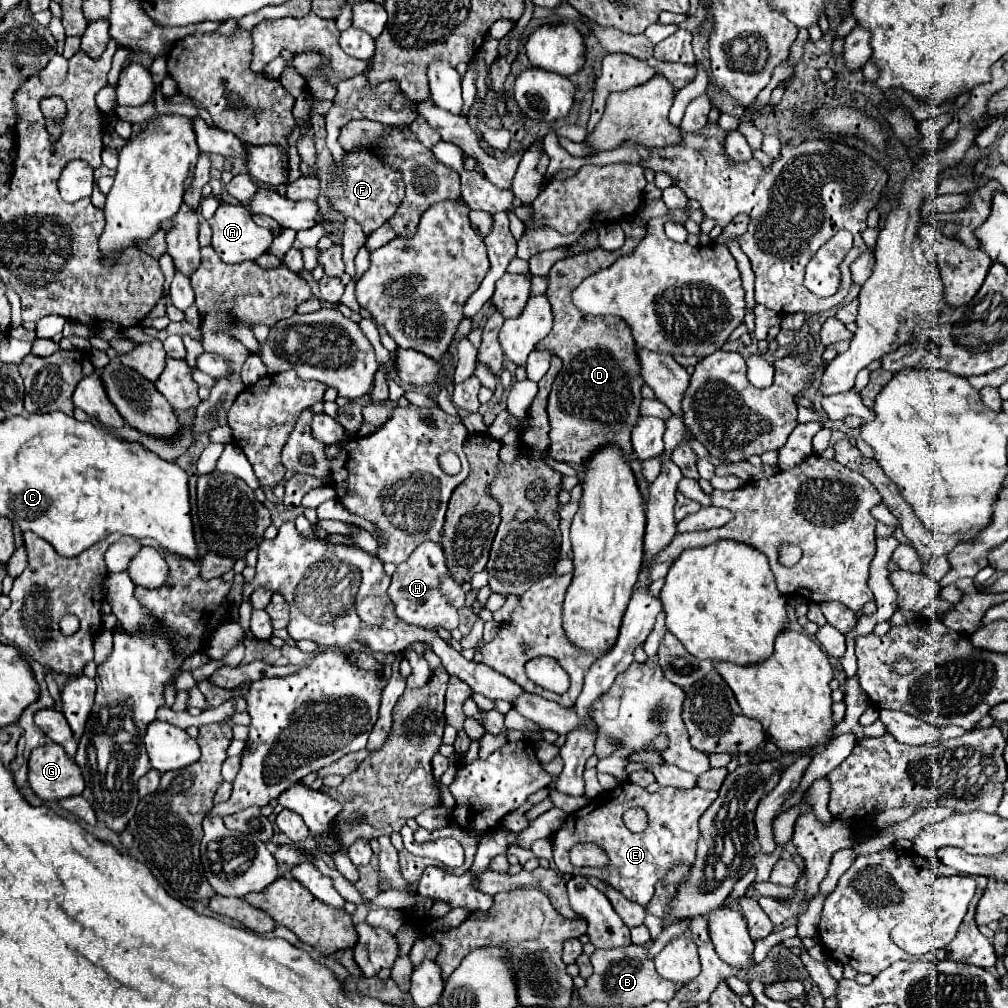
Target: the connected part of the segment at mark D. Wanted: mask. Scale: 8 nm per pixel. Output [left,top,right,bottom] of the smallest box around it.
[536,216,646,464]

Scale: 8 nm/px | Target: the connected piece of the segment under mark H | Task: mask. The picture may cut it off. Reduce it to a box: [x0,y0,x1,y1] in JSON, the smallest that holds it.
[388,542,458,630]

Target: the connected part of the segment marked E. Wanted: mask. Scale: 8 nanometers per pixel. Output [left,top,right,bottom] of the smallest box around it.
[552,782,718,904]

